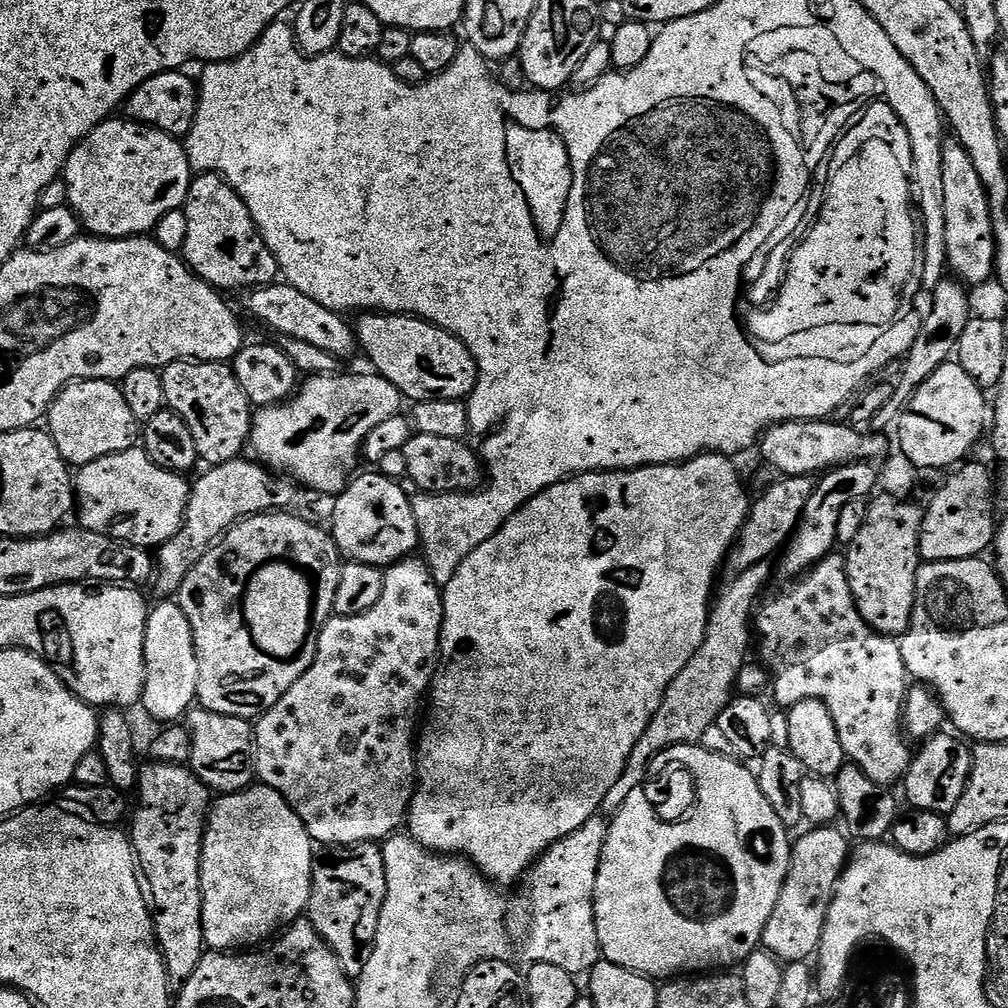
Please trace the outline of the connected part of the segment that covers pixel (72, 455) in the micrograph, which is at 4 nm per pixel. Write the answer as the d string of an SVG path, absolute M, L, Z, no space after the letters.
M77 380L75 384L63 388L48 409L46 428L52 433L62 458L70 466L83 466L98 458L124 452L138 440L138 422L134 414L130 414L130 406L126 406L126 398L122 394L120 384L111 380Z

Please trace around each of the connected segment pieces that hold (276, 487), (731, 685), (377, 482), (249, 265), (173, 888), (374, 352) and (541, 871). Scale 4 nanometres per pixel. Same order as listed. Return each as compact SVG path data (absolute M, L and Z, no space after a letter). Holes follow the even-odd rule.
M247 458L231 460L207 469L205 476L200 476L191 485L188 494L188 509L184 515L184 524L158 549L158 575L154 581L164 598L172 598L180 591L180 583L198 566L212 545L219 541L228 529L236 525L237 520L247 516L261 516L264 512L284 510L296 496L297 485L291 479L281 478L259 462Z
M771 559L758 562L745 572L735 577L736 581L715 597L708 613L708 629L704 635L702 646L686 662L682 674L670 682L654 718L650 718L650 726L638 738L634 750L628 759L626 770L614 786L610 786L610 794L602 802L600 812L605 817L615 816L616 811L630 798L634 786L643 782L648 775L648 765L659 752L673 748L676 744L694 744L700 741L702 734L720 716L720 712L733 699L736 679L745 664L749 663L748 647L754 644L754 613L758 608L758 601L765 595L764 587L774 572Z
M368 470L372 472L364 472L360 477L353 479L343 492L335 497L336 505L332 508L332 525L330 531L333 540L336 541L341 557L347 558L353 564L369 564L375 568L387 568L389 564L396 564L400 560L406 560L420 548L420 535L418 534L418 522L414 522L414 510L409 493L404 493L404 484L390 479L389 476L383 476L378 470Z
M216 172L193 179L182 209L186 214L186 246L182 259L201 280L217 290L255 290L278 280L276 259L260 237L258 226L242 198Z
M148 762L138 772L140 809L131 817L130 839L139 871L146 881L154 905L156 943L164 955L168 979L183 982L194 974L204 957L202 926L202 878L200 863L204 853L204 830L210 812L210 789L191 767L182 764Z
M364 312L355 321L356 338L361 353L368 355L375 371L400 391L405 401L467 401L480 382L480 367L463 342L419 316L383 312ZM361 319L361 320L360 320Z
M597 814L590 822L583 824L574 834L552 845L535 864L532 865L527 877L528 912L532 921L528 924L528 937L524 940L524 956L532 964L550 962L550 966L559 966L577 978L591 972L602 958L598 930L596 929L596 883L598 870L602 862L602 850L606 846L609 821Z

